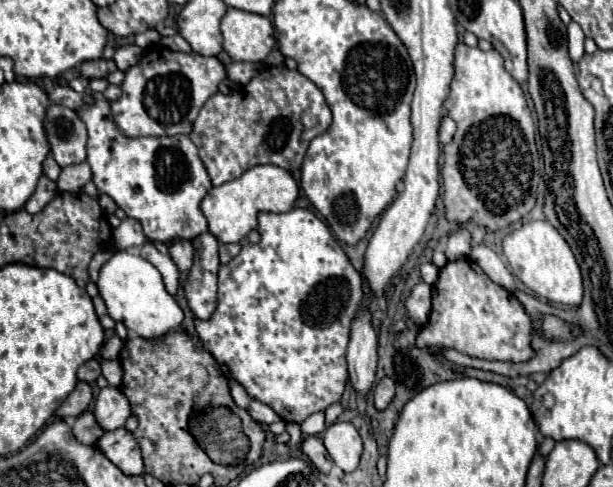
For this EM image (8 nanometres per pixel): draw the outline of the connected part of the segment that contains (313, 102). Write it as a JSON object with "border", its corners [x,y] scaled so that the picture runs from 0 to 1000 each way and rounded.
{"border":[[[458,131],[426,144],[419,160],[413,160],[396,181],[383,181],[377,197],[367,197],[361,189],[347,193],[331,214],[308,283],[325,304],[325,324],[331,329],[347,382],[357,382],[390,366],[396,353],[403,353],[419,337],[449,337],[475,353],[488,349],[504,292],[514,279],[527,275],[537,263],[537,251],[540,251],[540,226],[530,209],[527,189],[501,156],[488,152],[485,144],[471,144],[468,136]]]}

